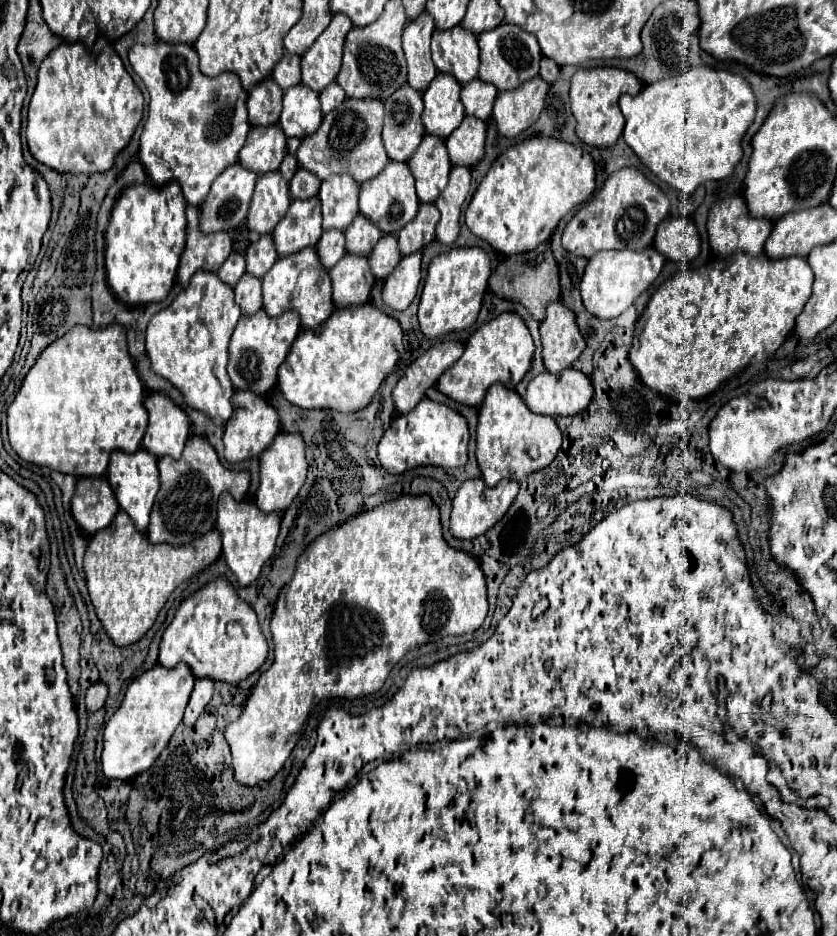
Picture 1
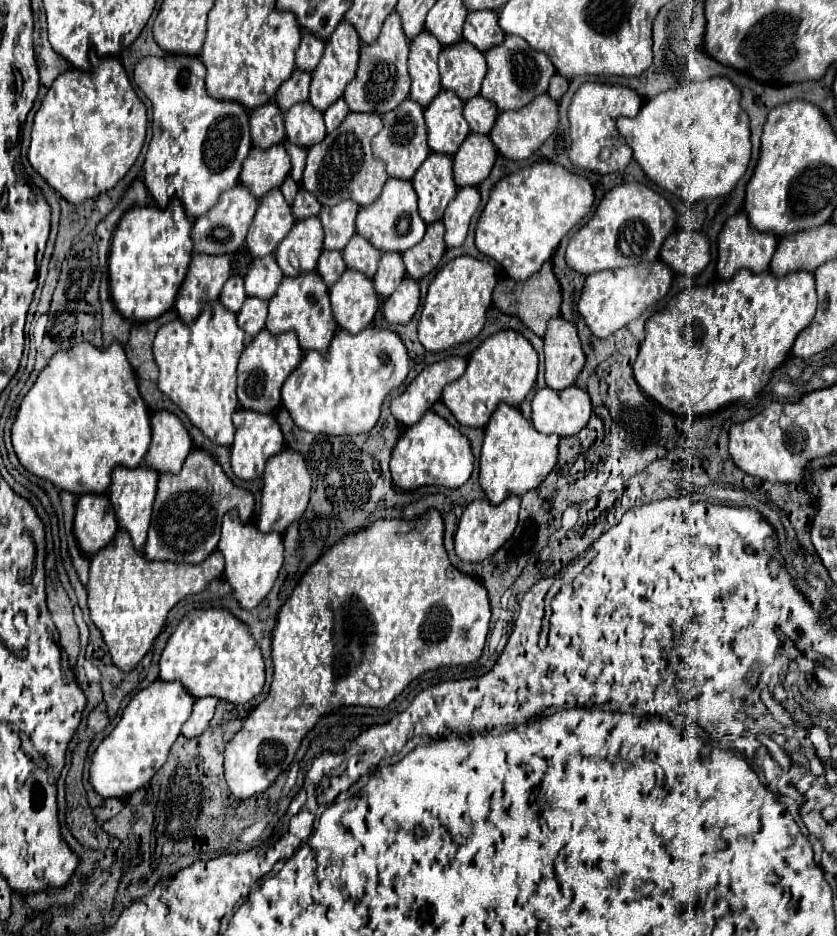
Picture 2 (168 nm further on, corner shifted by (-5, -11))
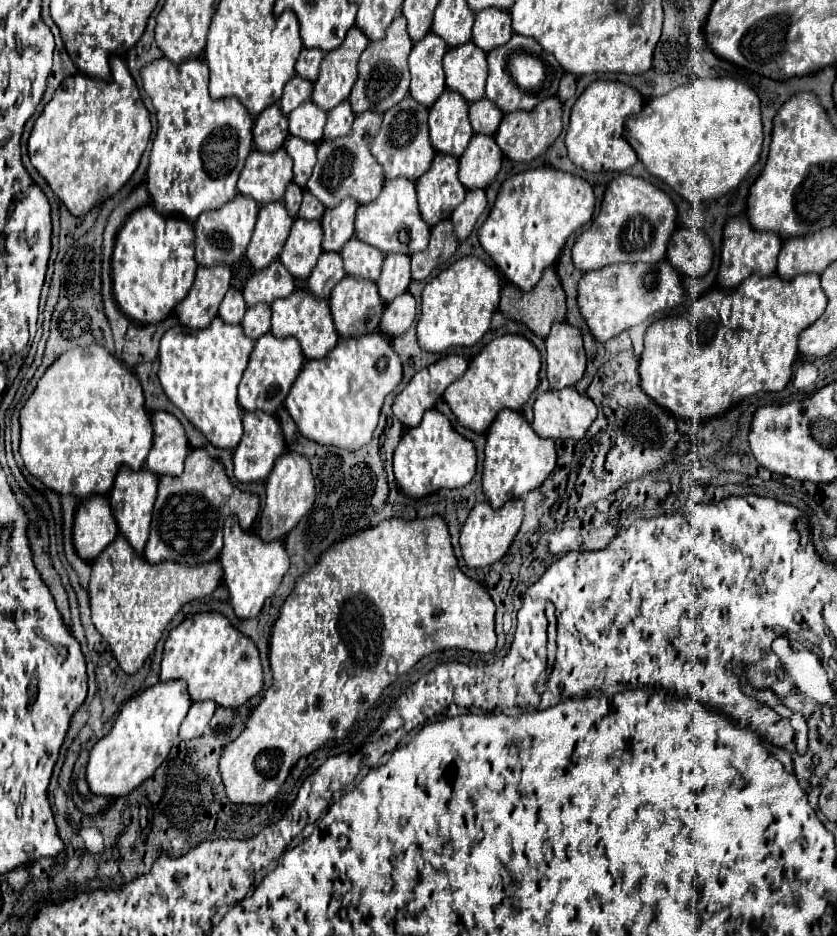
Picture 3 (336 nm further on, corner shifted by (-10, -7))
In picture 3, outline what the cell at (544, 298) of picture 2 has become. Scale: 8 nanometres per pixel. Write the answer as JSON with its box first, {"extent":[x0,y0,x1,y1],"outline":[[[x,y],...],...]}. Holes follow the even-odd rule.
{"extent":[499,268,565,338],"outline":[[[547,268],[539,280],[539,284],[529,290],[523,292],[513,284],[505,284],[501,290],[501,302],[499,302],[499,310],[503,316],[507,316],[509,320],[521,322],[525,326],[529,326],[529,330],[541,338],[545,338],[549,334],[549,328],[553,322],[565,322],[565,292],[563,286],[555,274],[553,268]]]}

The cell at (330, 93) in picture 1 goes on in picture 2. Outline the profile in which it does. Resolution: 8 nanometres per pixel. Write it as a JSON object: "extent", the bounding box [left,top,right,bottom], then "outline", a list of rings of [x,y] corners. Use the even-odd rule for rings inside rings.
{"extent":[324,98,350,132],"outline":[[[340,98],[340,100],[336,100],[326,112],[324,112],[324,122],[326,122],[326,128],[328,128],[328,132],[332,132],[334,128],[338,128],[340,126],[340,122],[346,118],[346,114],[348,114],[350,110],[348,110],[348,106],[346,106],[346,102],[344,102],[344,98]]]}

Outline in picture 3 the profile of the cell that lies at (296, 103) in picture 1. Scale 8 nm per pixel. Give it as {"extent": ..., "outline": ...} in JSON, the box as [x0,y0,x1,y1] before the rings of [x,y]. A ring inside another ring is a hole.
{"extent":[289,100,327,144],"outline":[[[307,100],[289,114],[289,132],[291,136],[299,136],[305,142],[317,144],[323,138],[325,122],[327,114],[315,102]]]}

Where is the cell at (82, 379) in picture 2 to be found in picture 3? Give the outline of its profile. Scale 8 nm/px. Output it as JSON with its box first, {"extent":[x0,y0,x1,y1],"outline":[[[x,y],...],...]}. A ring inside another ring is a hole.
{"extent":[19,346,153,498],"outline":[[[87,346],[87,348],[79,348],[79,350],[69,350],[67,354],[63,354],[63,358],[57,358],[47,368],[47,372],[41,376],[35,392],[29,396],[29,400],[21,408],[19,420],[21,420],[21,458],[25,458],[25,468],[29,470],[29,474],[39,478],[53,492],[71,494],[71,496],[77,496],[77,498],[87,498],[87,496],[93,496],[93,494],[107,496],[111,486],[113,486],[115,474],[119,472],[121,466],[127,466],[131,470],[141,470],[143,462],[145,462],[145,458],[149,454],[151,438],[153,438],[149,414],[147,414],[147,410],[143,406],[143,390],[141,390],[141,384],[139,384],[137,376],[131,370],[127,370],[115,356],[111,356],[103,346]]]}

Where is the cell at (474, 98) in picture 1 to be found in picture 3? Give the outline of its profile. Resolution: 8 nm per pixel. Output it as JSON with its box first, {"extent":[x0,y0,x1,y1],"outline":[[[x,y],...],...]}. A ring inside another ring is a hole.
{"extent":[469,98,503,136],"outline":[[[481,98],[469,106],[469,118],[471,118],[471,126],[477,134],[493,136],[499,130],[503,112],[491,100]]]}

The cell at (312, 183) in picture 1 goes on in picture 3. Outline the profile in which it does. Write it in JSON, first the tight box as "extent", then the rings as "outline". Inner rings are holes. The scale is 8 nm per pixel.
{"extent":[299,190,325,220],"outline":[[[303,190],[303,202],[301,202],[299,218],[305,218],[305,220],[321,220],[323,212],[325,212],[325,206],[309,190]]]}

